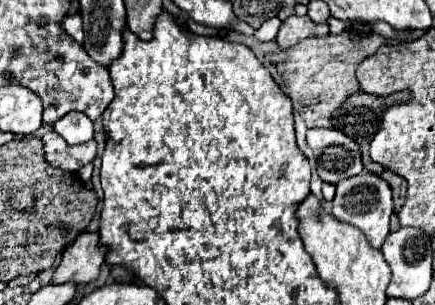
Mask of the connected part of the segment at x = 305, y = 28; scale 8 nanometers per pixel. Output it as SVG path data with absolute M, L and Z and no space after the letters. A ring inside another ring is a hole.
M290 16L282 22L276 42L280 48L292 48L306 38L326 36L328 30L330 30L328 24L316 24L308 16Z

